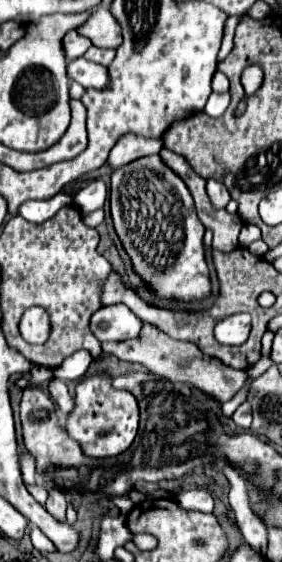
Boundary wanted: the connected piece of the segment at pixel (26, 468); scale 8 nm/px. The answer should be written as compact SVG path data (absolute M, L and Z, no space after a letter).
M21 455L20 457L20 468L22 473L23 481L26 484L34 485L35 479L35 461L31 456Z

